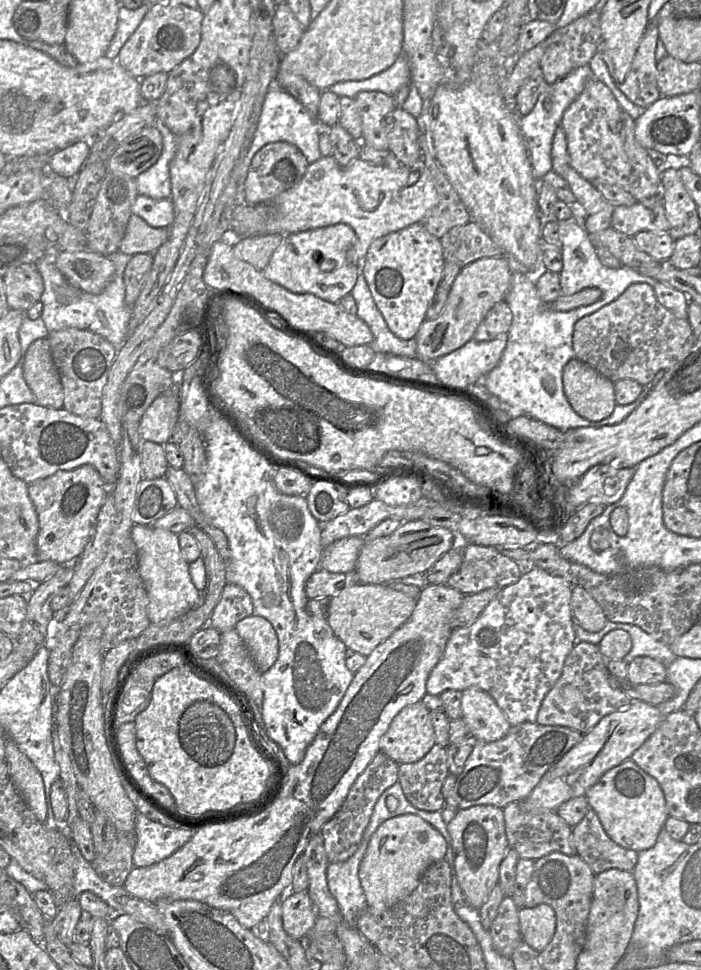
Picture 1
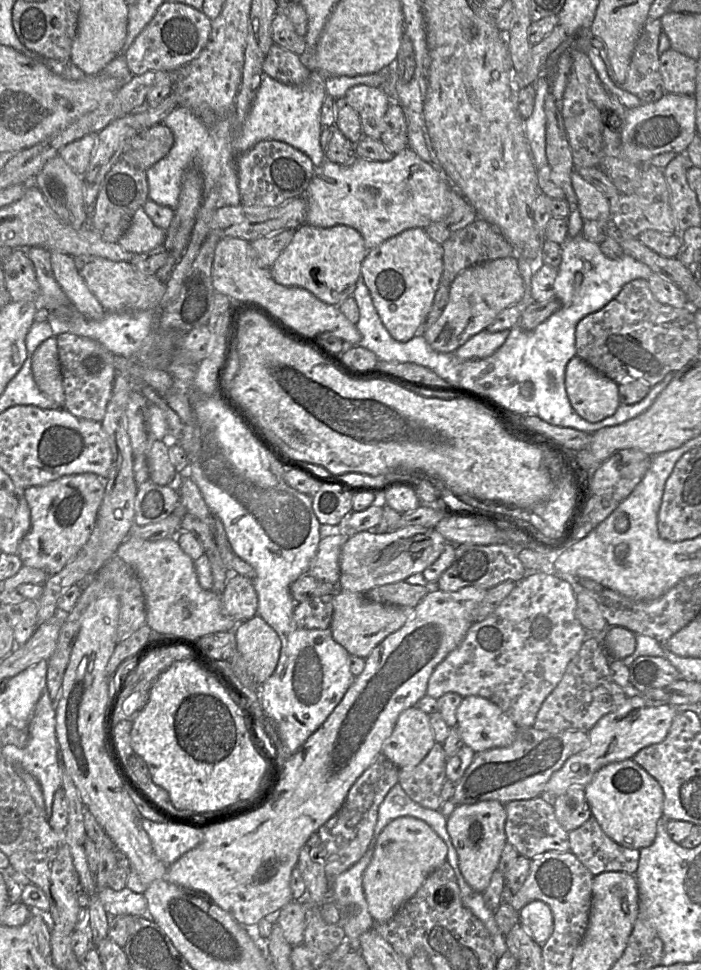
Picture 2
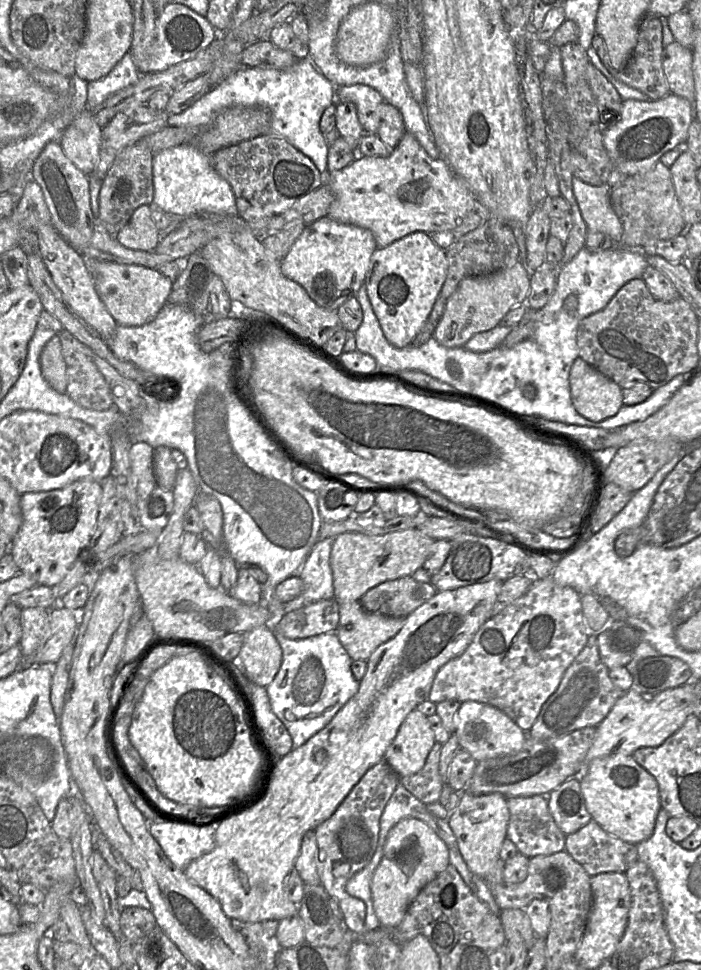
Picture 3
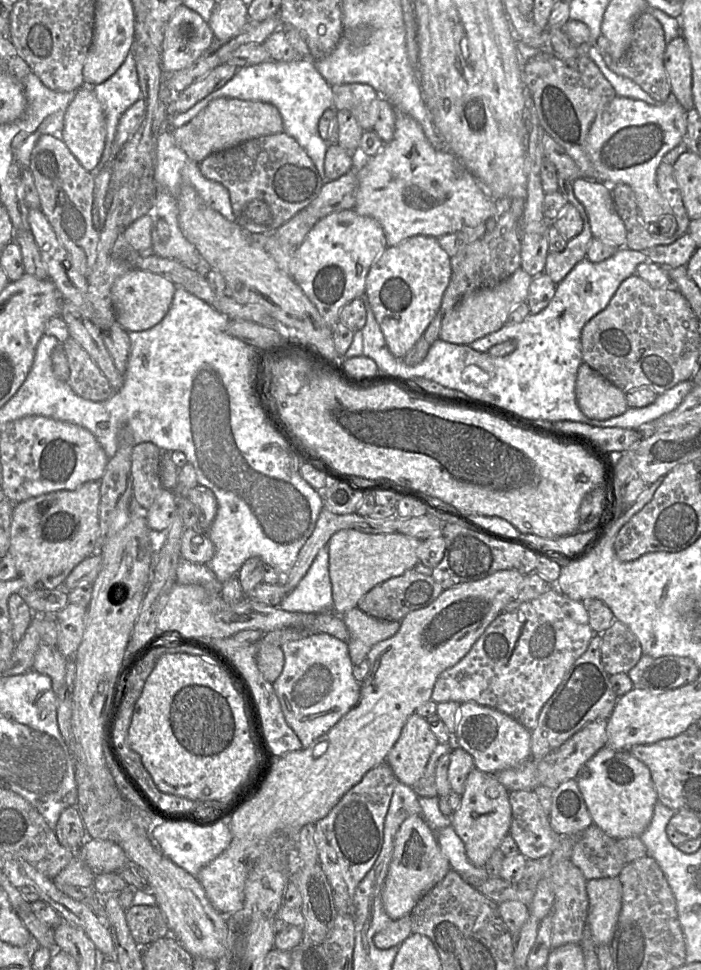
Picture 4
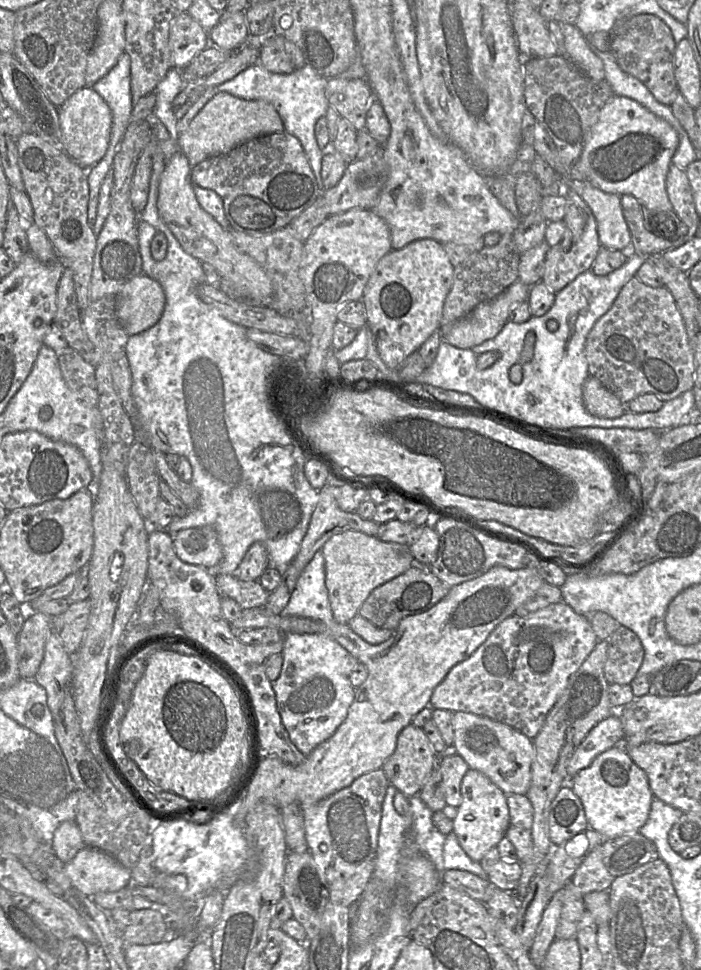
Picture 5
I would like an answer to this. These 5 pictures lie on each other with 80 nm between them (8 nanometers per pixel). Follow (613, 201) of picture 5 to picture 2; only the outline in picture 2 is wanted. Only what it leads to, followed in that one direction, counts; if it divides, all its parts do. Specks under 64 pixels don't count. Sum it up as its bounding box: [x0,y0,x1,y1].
[571,170,610,221]

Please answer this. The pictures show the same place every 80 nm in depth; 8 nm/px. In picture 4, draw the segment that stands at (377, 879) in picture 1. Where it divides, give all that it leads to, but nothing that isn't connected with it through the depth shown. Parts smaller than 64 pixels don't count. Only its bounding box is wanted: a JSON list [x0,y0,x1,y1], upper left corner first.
[382,815,451,920]

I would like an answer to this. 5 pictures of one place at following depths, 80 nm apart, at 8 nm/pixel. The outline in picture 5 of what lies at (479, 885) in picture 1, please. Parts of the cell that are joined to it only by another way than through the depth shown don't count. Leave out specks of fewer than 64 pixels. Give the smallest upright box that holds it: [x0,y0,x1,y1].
[453,768,510,861]

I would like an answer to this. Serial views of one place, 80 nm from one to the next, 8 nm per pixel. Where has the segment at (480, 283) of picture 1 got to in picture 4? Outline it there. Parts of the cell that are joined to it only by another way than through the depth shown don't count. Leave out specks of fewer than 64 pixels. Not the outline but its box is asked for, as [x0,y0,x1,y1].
[440,267,533,345]

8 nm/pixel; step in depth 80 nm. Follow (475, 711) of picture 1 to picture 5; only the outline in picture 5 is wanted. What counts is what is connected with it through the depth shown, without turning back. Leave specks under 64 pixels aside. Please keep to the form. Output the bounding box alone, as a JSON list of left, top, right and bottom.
[452,711,534,795]

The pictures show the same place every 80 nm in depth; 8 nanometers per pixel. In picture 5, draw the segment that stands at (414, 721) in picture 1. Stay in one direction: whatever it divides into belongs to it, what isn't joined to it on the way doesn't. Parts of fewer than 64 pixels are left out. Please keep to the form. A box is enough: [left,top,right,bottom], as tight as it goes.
[382,723,438,797]

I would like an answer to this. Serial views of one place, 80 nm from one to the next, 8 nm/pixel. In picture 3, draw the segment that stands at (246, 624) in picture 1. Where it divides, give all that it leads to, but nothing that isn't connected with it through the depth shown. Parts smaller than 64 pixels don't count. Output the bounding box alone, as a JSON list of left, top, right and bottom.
[237,625,282,686]

